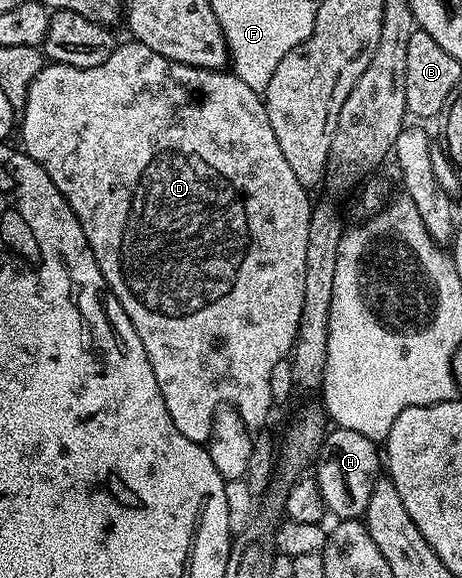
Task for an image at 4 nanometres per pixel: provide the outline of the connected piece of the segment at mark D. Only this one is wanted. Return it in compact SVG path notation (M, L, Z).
M120 43L116 46L113 54L109 54L109 58L105 58L105 62L101 62L101 66L78 68L54 62L44 66L37 74L37 78L33 78L33 86L29 86L25 106L21 109L21 132L23 128L21 148L29 158L33 158L33 162L37 162L41 166L41 170L45 170L45 174L49 174L49 178L53 178L53 186L57 186L57 190L61 190L61 194L65 198L65 202L69 202L73 214L77 214L77 222L81 222L81 230L85 230L85 238L93 250L93 258L97 262L105 282L110 286L117 302L121 302L125 314L129 314L129 318L133 322L133 330L137 330L137 338L141 338L141 346L145 346L145 354L149 354L149 366L153 366L153 378L157 378L157 386L161 386L161 398L165 398L165 410L169 410L169 418L173 418L173 426L177 426L177 430L181 430L181 434L185 434L185 438L206 445L211 439L211 427L214 424L215 412L223 405L235 408L248 429L259 430L266 425L263 423L266 422L267 415L271 412L271 403L273 403L270 392L272 371L276 369L278 363L286 361L290 357L291 350L295 347L297 326L301 322L301 306L305 302L305 245L309 238L309 218L311 217L313 200L307 197L310 196L308 189L304 188L301 182L297 182L297 174L293 174L289 162L285 159L285 154L281 154L281 146L277 146L277 134L273 134L273 126L269 126L267 106L260 93L245 86L245 82L241 82L241 78L237 78L230 71L194 68L188 64L173 62L169 58L157 54L157 50L149 50L149 46L144 44L130 43Z

